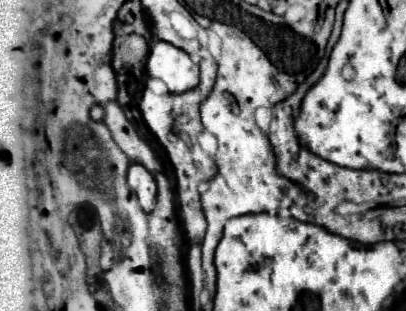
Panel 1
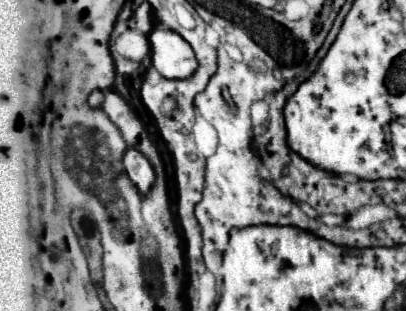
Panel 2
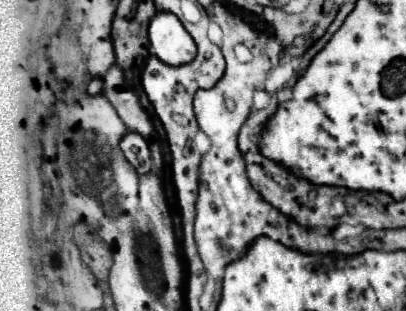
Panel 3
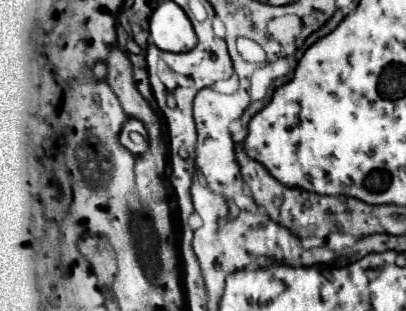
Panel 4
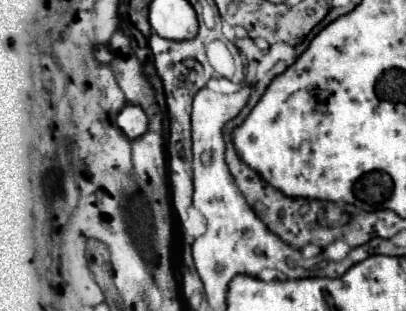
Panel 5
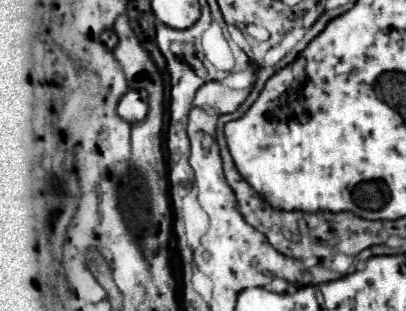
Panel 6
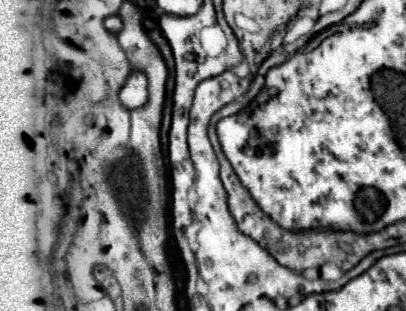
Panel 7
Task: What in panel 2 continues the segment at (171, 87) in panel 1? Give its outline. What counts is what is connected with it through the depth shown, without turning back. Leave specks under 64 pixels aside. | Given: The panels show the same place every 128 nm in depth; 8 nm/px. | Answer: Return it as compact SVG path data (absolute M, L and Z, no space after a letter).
M156 26L150 32L150 46L152 46L152 66L168 80L186 80L190 78L198 62L190 44L178 36L176 32Z

